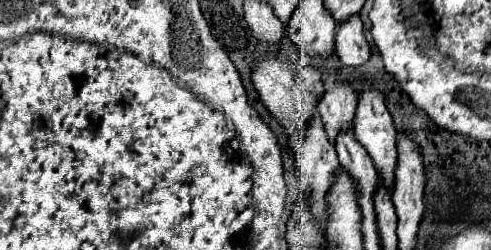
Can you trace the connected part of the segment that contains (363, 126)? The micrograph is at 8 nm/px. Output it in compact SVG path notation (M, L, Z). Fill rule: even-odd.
M371 89L363 91L359 105L357 105L353 131L355 131L355 139L359 139L359 143L363 143L363 147L365 147L365 151L371 155L371 161L375 163L381 187L385 187L387 191L393 191L395 167L397 167L397 131L393 127L391 115L389 115L389 111L383 103L383 95L379 91L371 91Z

